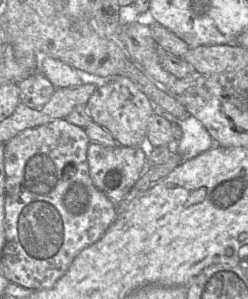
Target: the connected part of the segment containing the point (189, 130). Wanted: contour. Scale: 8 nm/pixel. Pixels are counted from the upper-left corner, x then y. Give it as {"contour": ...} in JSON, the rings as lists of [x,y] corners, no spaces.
{"contour":[[[149,99],[154,114],[166,118],[169,122],[177,124],[182,132],[176,154],[182,161],[190,160],[214,146],[214,140],[204,126],[192,115],[179,119],[157,103]]]}

